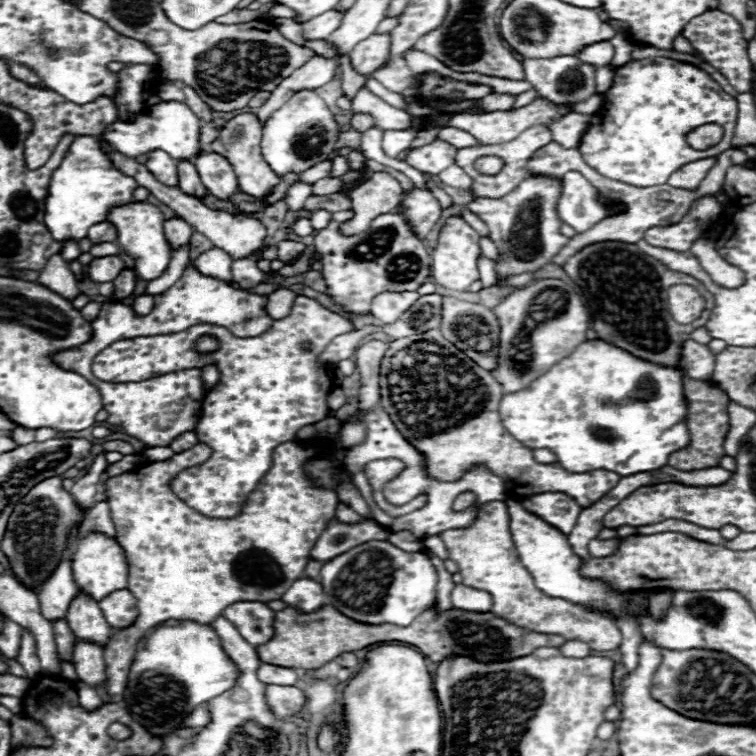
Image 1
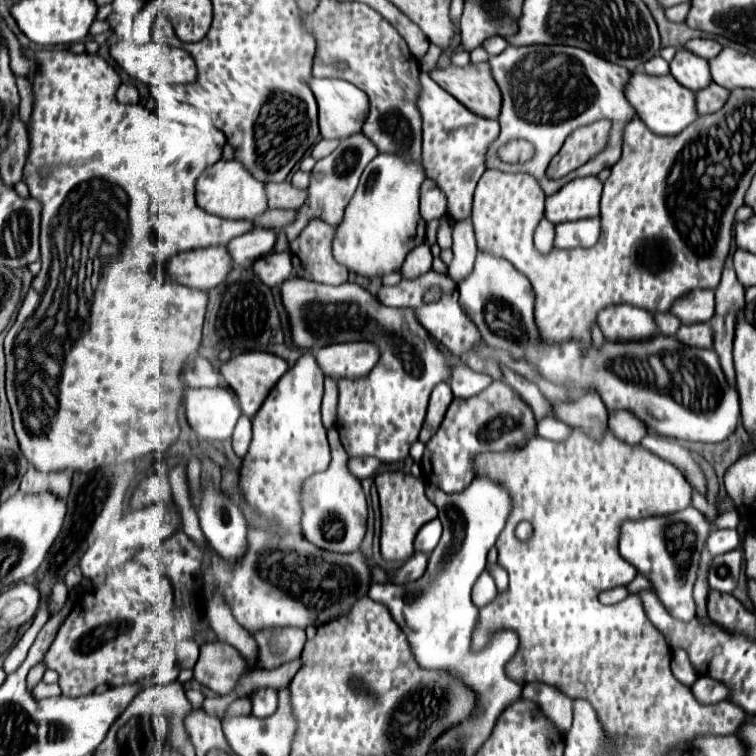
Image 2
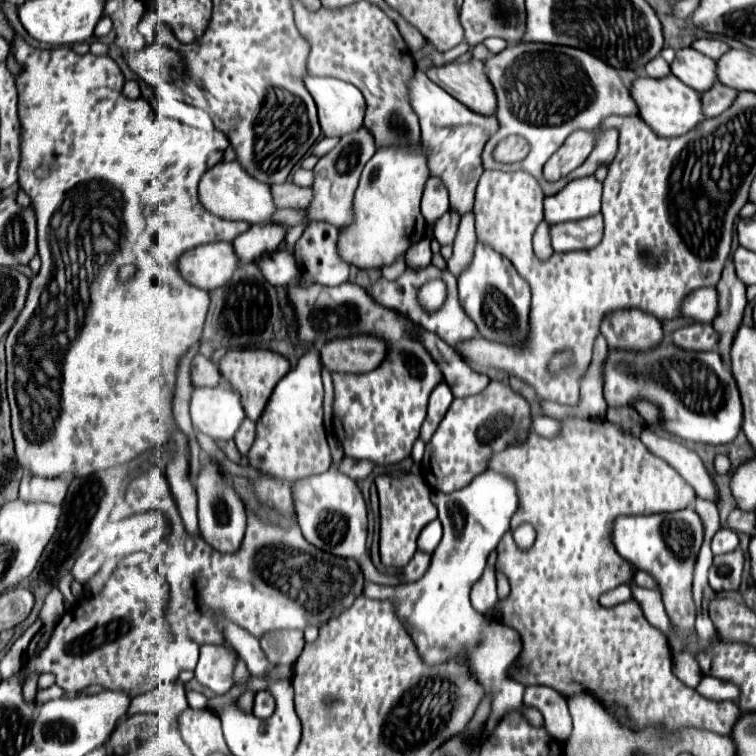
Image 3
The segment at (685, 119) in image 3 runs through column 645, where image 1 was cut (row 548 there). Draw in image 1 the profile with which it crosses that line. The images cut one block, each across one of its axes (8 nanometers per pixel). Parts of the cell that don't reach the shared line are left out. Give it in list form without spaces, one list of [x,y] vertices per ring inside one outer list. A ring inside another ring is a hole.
[[[88,534],[78,542],[76,552],[72,554],[72,574],[78,590],[92,596],[94,600],[102,600],[104,596],[128,586],[128,564],[124,550],[116,544],[116,538],[110,540],[104,534]]]

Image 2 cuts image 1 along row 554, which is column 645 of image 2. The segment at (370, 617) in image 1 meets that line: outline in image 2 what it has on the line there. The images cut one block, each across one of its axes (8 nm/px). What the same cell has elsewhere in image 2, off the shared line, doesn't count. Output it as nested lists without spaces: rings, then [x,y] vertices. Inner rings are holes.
[[[484,252],[478,254],[472,274],[458,284],[458,292],[460,306],[480,330],[486,346],[506,350],[514,358],[526,358],[554,384],[572,384],[572,400],[580,398],[588,388],[596,388],[608,414],[614,410],[628,410],[640,418],[648,430],[690,442],[722,442],[738,424],[738,392],[726,382],[714,350],[686,348],[686,344],[680,344],[674,336],[664,334],[656,334],[652,340],[632,342],[604,340],[604,348],[592,344],[588,356],[580,356],[578,340],[548,346],[540,340],[534,322],[534,292],[526,276],[508,260]],[[618,360],[620,368],[616,368]],[[656,364],[666,368],[666,376],[662,376],[662,370],[656,368]],[[616,372],[622,372],[622,378]],[[676,392],[678,400],[674,398]]]

